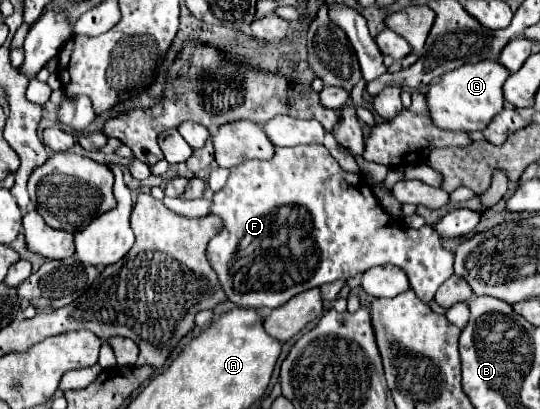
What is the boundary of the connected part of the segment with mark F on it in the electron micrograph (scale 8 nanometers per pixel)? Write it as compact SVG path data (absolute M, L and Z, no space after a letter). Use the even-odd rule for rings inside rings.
M307 144L307 146L293 146L293 148L277 148L275 156L271 160L245 160L243 164L235 166L229 170L229 178L227 178L227 184L213 194L213 204L211 204L211 214L219 216L223 226L221 226L221 232L215 234L211 240L209 240L209 246L207 246L207 260L211 264L211 268L217 272L217 278L223 286L223 292L227 296L229 302L237 304L237 306L243 306L243 308L279 308L283 306L285 302L289 302L293 296L305 292L305 290L311 290L311 288L317 288L317 286L323 286L323 284L329 284L329 282L335 282L339 278L343 280L349 280L353 278L355 274L361 274L373 266L383 266L383 264L395 264L399 268L405 270L407 278L409 278L409 284L411 288L415 290L415 294L423 300L423 302L431 302L431 298L435 296L437 288L449 278L453 276L453 256L449 256L449 250L445 250L439 242L439 236L437 232L431 228L431 226L423 226L419 230L413 230L405 224L399 224L399 220L391 220L391 216L387 216L387 212L383 212L383 208L379 208L379 202L375 200L375 194L371 192L367 180L361 176L361 174L353 174L353 172L347 172L343 170L337 160L329 154L329 150L323 146L323 144Z

